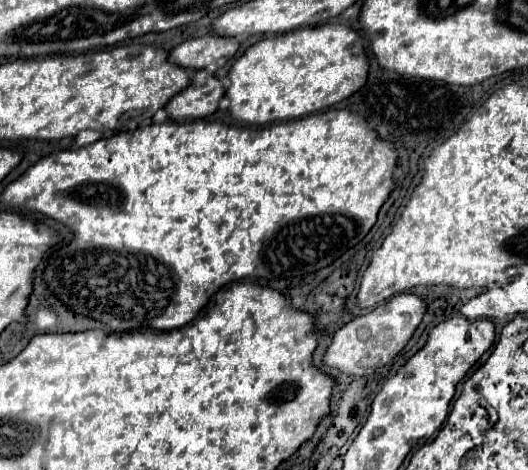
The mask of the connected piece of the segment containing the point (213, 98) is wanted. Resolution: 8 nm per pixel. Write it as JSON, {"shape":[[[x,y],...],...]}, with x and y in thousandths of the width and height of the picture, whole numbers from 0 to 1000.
{"shape":[[[379,147],[367,155],[364,177],[322,211],[314,236],[326,253],[348,253],[348,249],[383,253],[413,236],[424,198],[428,185],[420,181],[420,172],[398,160],[390,147]]]}

